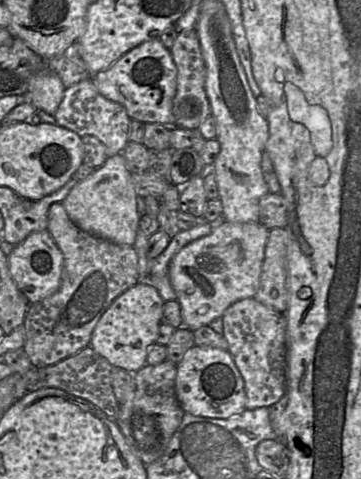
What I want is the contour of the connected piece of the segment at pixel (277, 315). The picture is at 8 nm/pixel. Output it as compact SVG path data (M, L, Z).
M245 298L229 306L222 316L222 335L244 381L246 409L269 408L286 392L287 343L285 314L255 298Z

